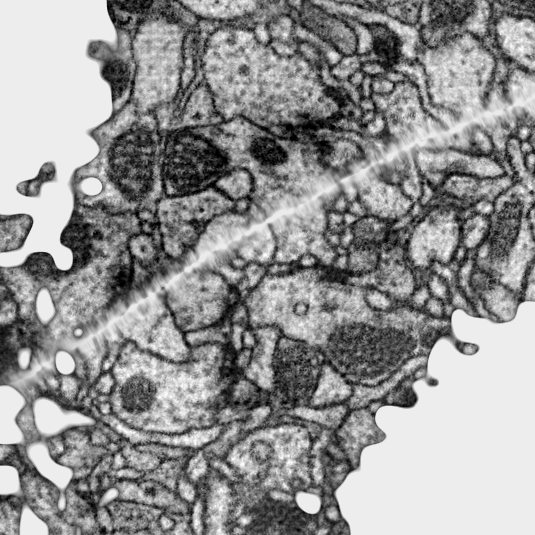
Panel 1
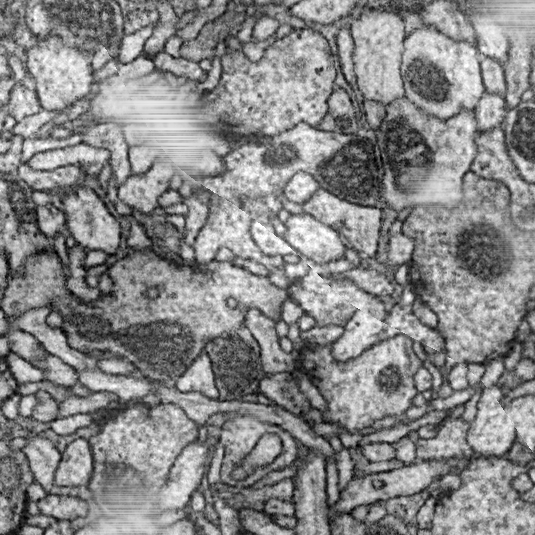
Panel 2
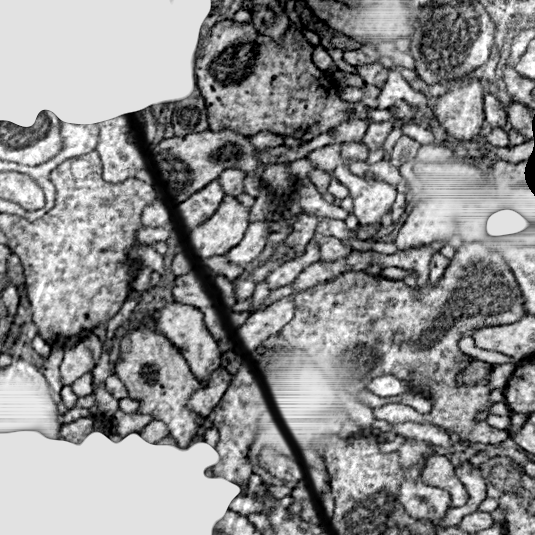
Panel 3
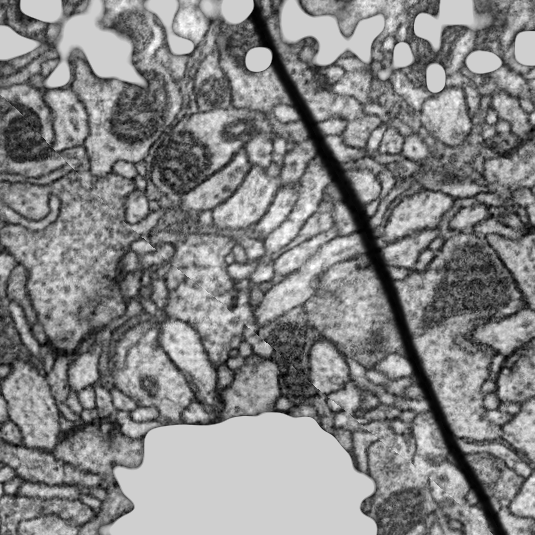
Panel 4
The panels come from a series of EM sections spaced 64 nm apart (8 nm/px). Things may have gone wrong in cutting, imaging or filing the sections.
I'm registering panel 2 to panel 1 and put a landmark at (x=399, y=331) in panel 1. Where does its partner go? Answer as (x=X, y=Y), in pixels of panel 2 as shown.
(x=130, y=324)

